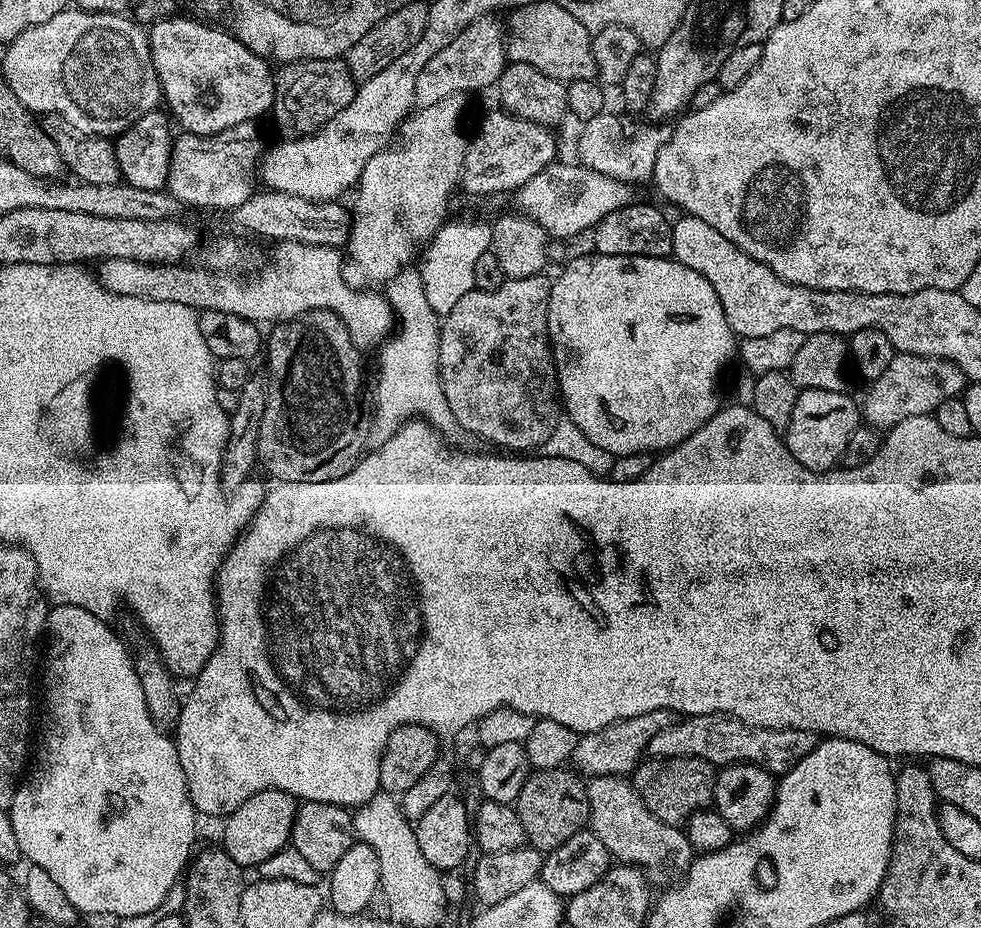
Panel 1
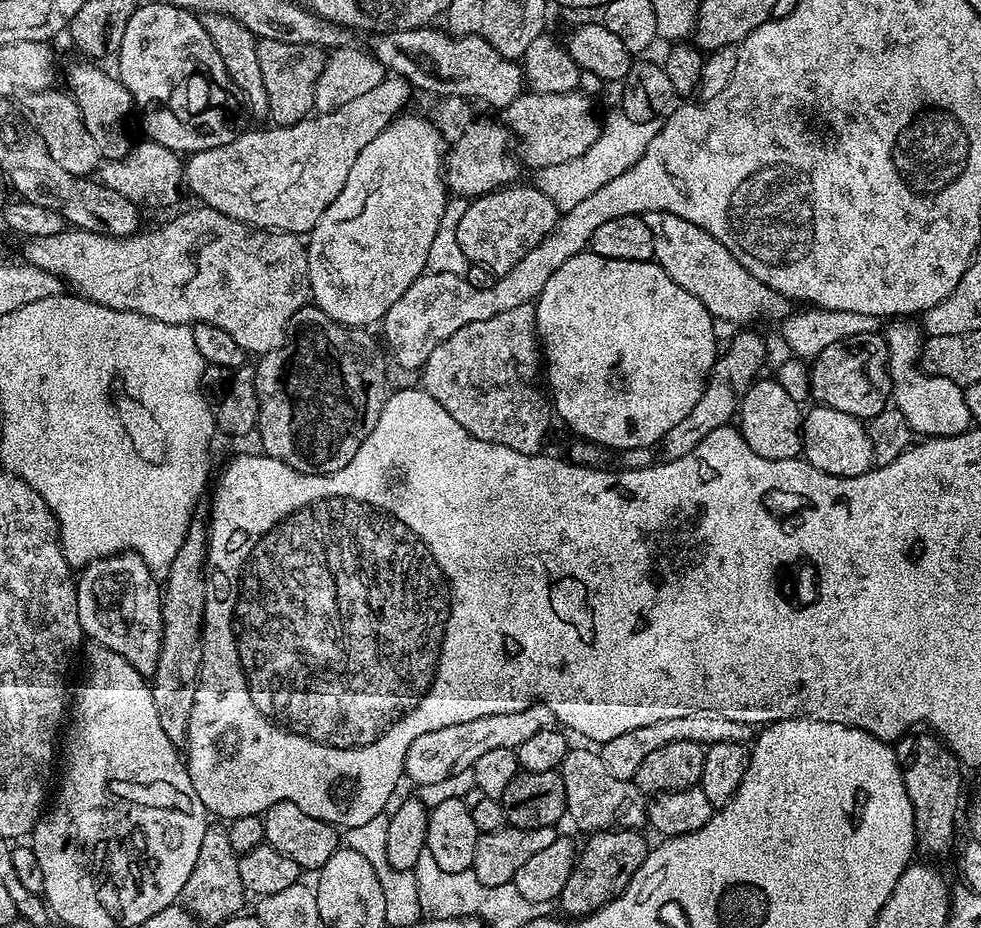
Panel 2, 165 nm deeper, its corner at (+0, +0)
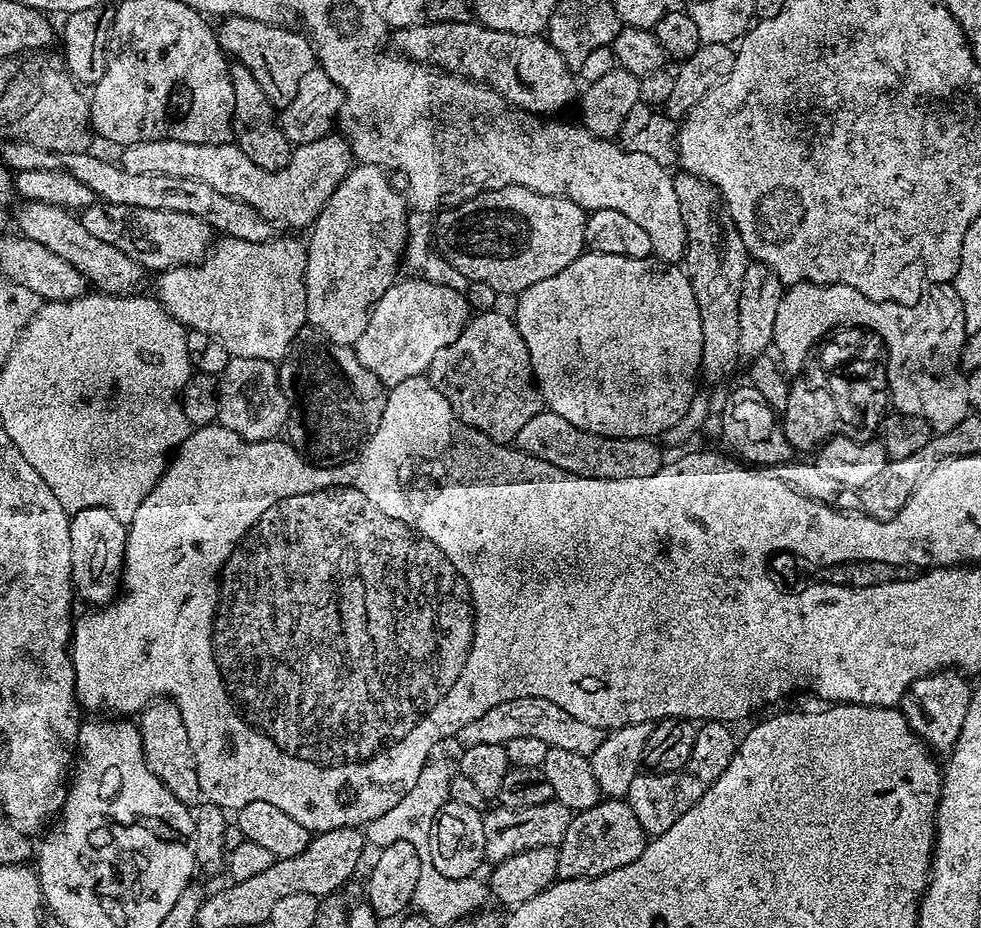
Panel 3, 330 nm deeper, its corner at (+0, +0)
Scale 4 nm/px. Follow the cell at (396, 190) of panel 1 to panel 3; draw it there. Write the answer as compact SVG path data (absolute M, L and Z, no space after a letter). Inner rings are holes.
M357 163L342 178L342 182L334 190L334 194L330 194L330 198L326 202L326 206L318 214L318 218L310 225L310 231L306 236L306 247L308 250L308 261L306 262L306 314L308 315L308 324L323 339L334 342L335 344L346 344L355 346L358 338L362 338L362 330L366 330L366 322L368 316L372 312L372 307L378 302L378 298L382 298L382 294L386 294L386 290L390 290L390 286L395 284L398 279L396 271L402 268L402 253L405 250L407 242L407 218L409 209L406 207L403 195L394 187L389 175L383 168L378 166L370 166L369 164Z

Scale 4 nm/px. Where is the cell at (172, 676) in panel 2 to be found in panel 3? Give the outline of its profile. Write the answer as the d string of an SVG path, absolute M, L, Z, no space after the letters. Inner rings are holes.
M157 698L148 701L148 705L139 713L138 727L142 738L144 760L150 770L183 804L196 806L201 803L198 770L194 762L194 754L190 746L190 734L186 734L186 722L182 722L182 714L175 700Z

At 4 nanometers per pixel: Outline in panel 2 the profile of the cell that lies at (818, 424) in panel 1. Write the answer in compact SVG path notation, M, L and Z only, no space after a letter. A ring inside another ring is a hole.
M812 406L802 416L802 456L818 470L835 476L857 476L873 467L872 443L868 437L865 421L854 418L850 414L842 414L842 410Z

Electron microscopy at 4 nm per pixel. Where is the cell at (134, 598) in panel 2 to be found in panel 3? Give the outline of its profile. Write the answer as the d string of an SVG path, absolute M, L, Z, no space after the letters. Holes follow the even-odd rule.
M87 508L70 516L70 562L75 595L89 600L92 606L107 606L115 601L122 588L124 551L128 541L125 521L105 508Z

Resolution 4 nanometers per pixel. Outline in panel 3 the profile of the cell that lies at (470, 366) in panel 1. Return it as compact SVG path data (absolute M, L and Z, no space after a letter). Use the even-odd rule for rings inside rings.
M500 311L475 313L462 334L434 354L426 375L463 424L500 444L511 445L518 430L545 407L545 402L532 374L530 350L518 334L515 319Z

